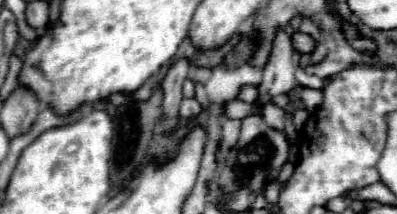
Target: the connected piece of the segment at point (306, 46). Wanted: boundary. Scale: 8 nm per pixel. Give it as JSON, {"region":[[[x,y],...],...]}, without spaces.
{"region":[[[296,33],[292,37],[292,45],[300,51],[300,53],[308,53],[314,49],[314,39],[310,35],[304,35],[304,33]]]}

